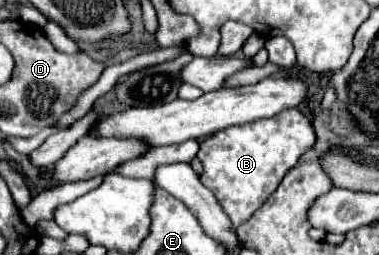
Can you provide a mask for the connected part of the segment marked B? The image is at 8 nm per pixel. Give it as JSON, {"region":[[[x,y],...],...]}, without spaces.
{"region":[[[298,109],[278,113],[278,117],[254,121],[250,125],[236,125],[202,139],[198,159],[204,165],[202,185],[216,193],[222,209],[234,223],[234,229],[250,219],[254,211],[276,191],[282,177],[298,159],[312,149],[316,133],[312,121]]]}

